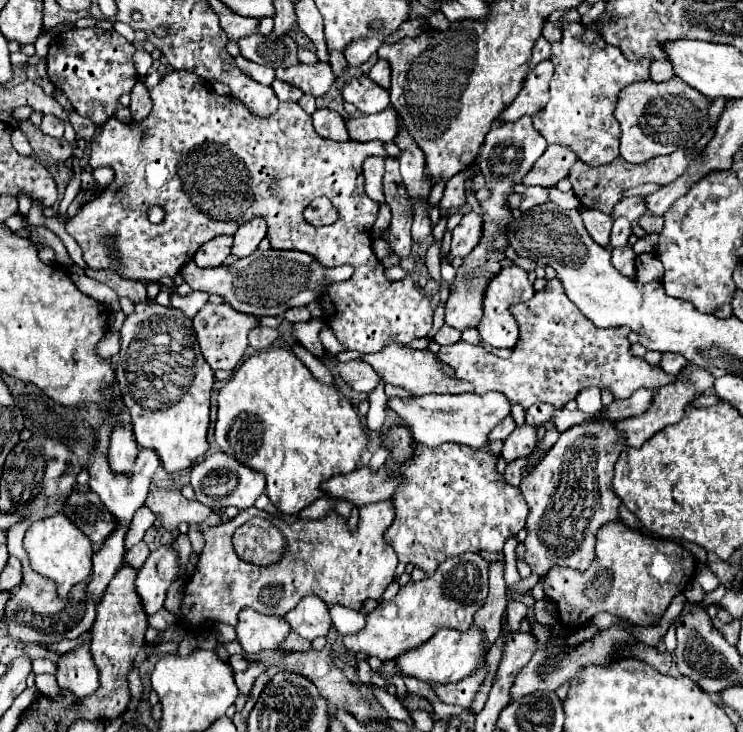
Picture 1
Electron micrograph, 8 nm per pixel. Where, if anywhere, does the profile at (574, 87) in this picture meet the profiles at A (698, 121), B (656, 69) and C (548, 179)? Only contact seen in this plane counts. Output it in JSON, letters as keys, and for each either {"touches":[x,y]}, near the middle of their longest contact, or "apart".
{"A":{"touches":[615,108]},"B":{"touches":[649,68]},"C":{"touches":[564,148]}}

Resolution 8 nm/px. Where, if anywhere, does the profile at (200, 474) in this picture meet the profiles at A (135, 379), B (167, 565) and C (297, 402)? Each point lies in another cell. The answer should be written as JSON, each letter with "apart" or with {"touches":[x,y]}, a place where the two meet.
{"A":{"touches":[198,459]},"B":"apart","C":{"touches":[246,465]}}

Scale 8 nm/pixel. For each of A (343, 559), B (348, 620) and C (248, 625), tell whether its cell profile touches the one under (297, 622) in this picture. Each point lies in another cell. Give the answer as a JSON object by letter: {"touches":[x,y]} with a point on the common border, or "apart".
{"A":{"touches":[307,596]},"B":{"touches":[330,616]},"C":{"touches":[288,623]}}

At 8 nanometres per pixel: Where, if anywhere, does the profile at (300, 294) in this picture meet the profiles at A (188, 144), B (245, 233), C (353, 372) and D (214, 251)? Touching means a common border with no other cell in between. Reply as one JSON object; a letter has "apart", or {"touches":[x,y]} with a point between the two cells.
{"A":{"touches":[319,265]},"B":{"touches":[247,255]},"C":"apart","D":{"touches":[205,267]}}

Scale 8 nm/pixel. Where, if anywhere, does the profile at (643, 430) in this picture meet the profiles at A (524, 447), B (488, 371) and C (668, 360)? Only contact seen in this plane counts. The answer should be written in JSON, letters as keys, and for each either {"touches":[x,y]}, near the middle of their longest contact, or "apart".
{"A":"apart","B":{"touches":[668,384]},"C":{"touches":[684,370]}}

